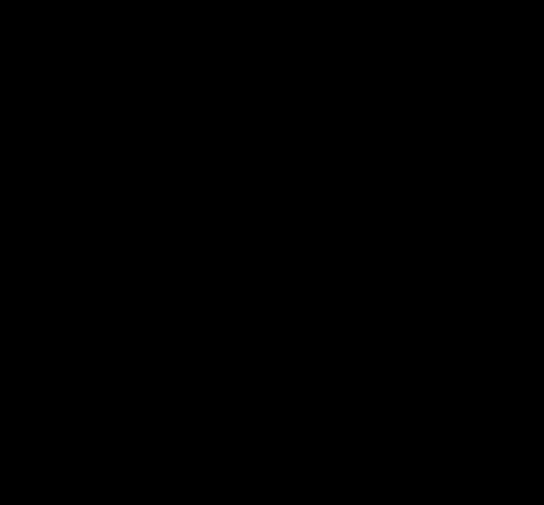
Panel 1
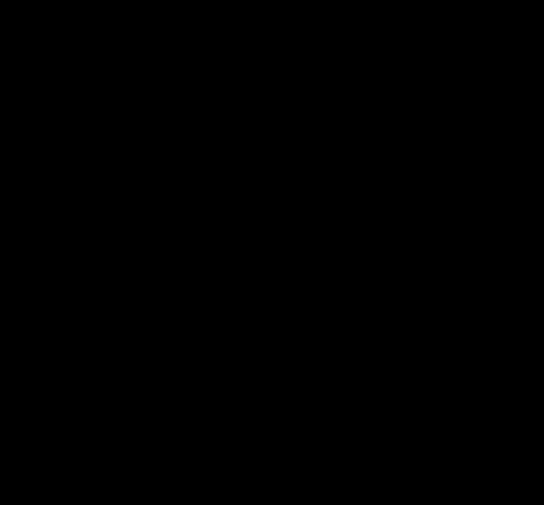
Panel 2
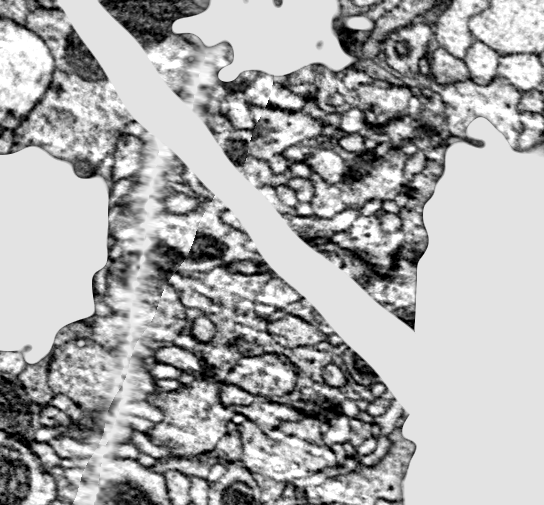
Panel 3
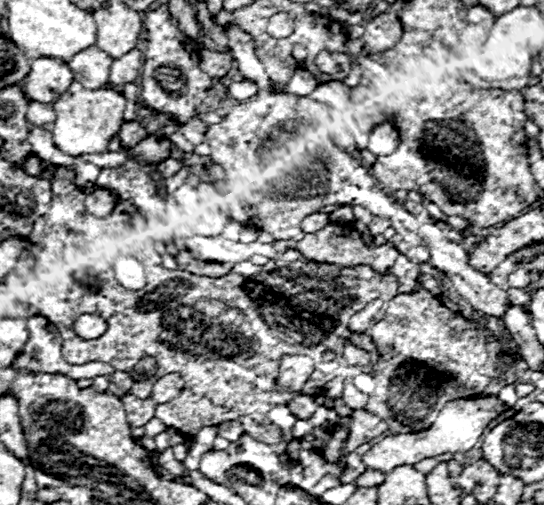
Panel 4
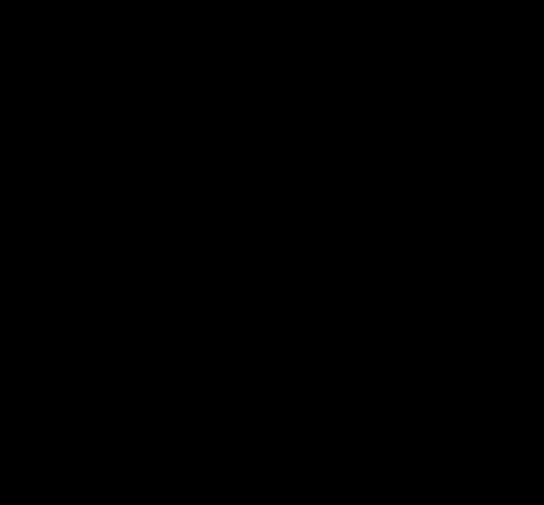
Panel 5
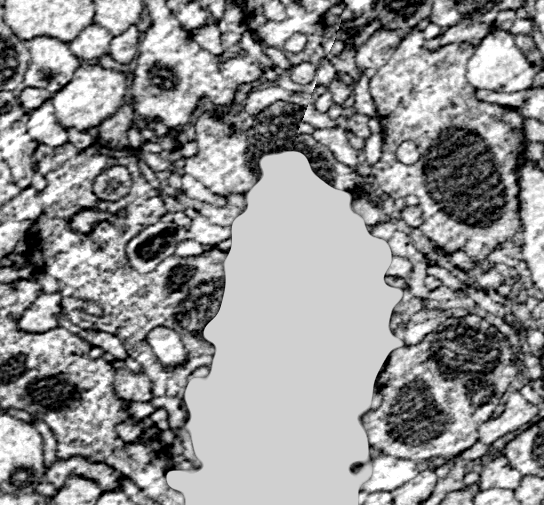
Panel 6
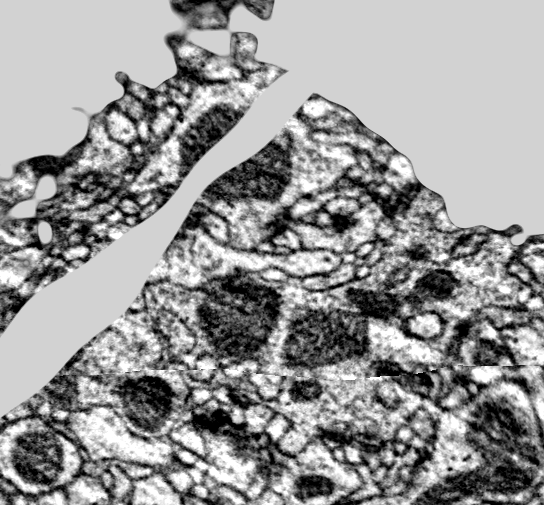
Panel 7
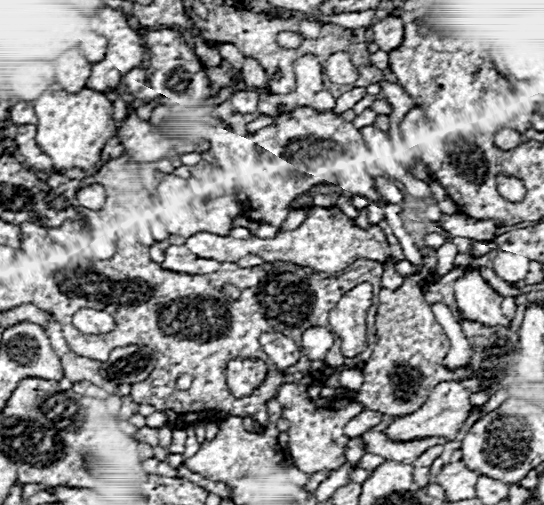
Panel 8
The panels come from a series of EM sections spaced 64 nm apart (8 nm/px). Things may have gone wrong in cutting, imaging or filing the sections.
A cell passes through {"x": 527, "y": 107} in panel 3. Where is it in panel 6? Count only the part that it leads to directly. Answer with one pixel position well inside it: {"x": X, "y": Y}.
{"x": 31, "y": 98}

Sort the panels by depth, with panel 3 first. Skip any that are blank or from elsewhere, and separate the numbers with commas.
3, 8, 7, 4, 6

